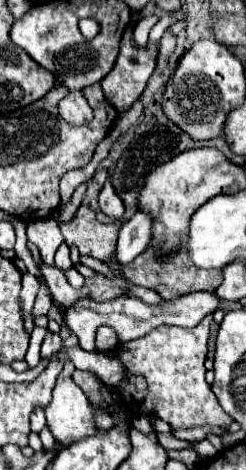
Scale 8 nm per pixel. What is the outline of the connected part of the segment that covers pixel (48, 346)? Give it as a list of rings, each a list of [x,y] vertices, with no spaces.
[[[46,333],[44,341],[42,341],[42,357],[50,359],[50,355],[54,355],[56,351],[60,351],[60,335]]]

